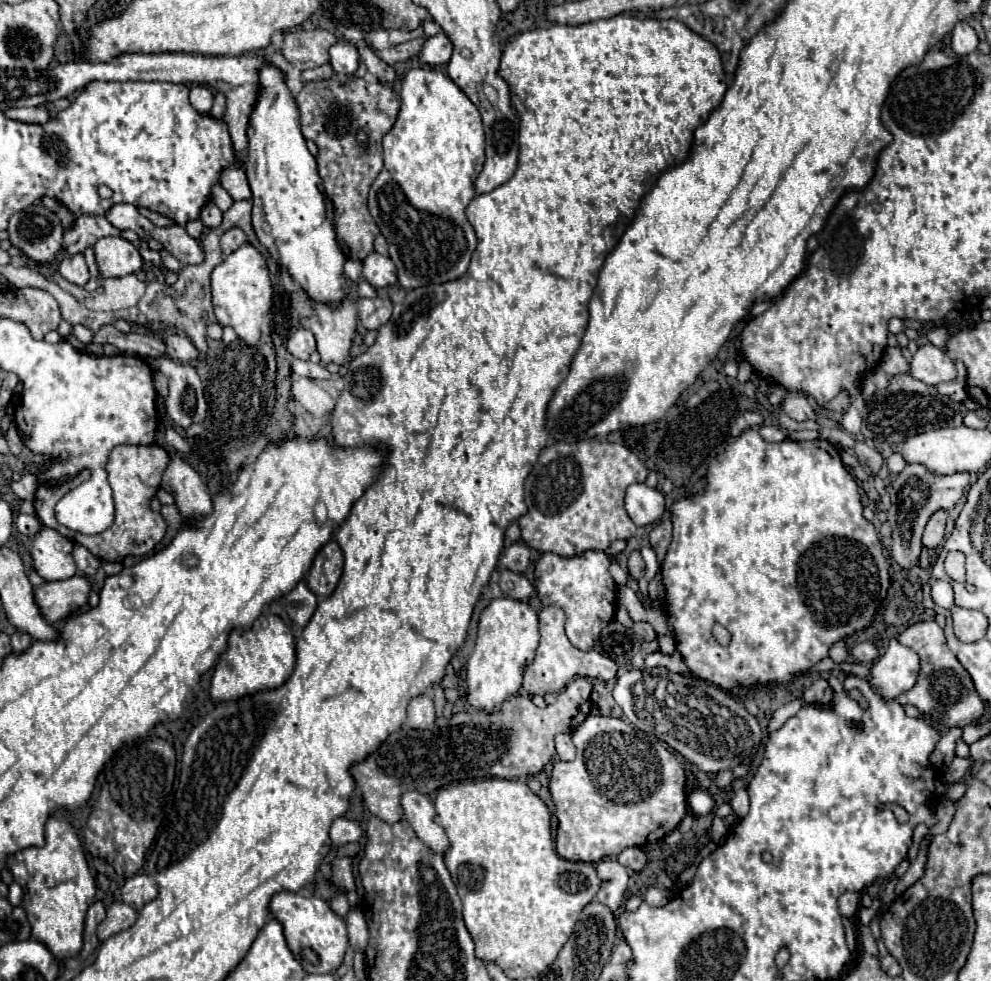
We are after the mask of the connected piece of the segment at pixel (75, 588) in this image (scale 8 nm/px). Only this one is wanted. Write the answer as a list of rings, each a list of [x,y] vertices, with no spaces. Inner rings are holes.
[[[74,575],[64,581],[50,581],[44,583],[42,587],[34,589],[34,601],[42,613],[42,617],[48,623],[64,621],[70,613],[86,605],[90,593],[90,583]]]

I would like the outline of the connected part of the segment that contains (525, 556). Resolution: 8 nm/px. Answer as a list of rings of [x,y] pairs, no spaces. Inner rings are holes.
[[[514,543],[508,549],[504,549],[502,557],[500,557],[500,567],[514,571],[514,573],[522,573],[530,563],[530,549],[524,543]]]

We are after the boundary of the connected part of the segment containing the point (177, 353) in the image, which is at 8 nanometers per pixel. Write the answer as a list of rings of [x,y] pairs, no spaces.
[[[170,333],[164,343],[166,343],[166,349],[168,349],[168,355],[182,361],[182,363],[190,363],[190,361],[194,361],[198,357],[196,347],[192,345],[192,341],[186,335]]]

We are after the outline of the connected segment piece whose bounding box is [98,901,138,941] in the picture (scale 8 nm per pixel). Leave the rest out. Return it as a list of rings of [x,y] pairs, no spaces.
[[[112,903],[110,909],[108,909],[108,915],[106,919],[98,925],[98,939],[100,941],[106,941],[108,937],[120,933],[120,931],[126,931],[128,927],[134,925],[138,913],[126,905],[126,903]]]

